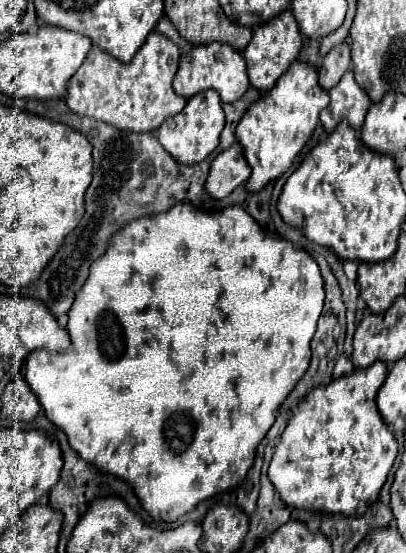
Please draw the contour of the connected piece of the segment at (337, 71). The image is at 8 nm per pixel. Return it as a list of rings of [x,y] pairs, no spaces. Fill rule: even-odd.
[[[349,43],[333,47],[325,55],[325,59],[319,67],[319,85],[321,85],[321,89],[329,91],[331,87],[335,87],[339,83],[339,79],[343,77],[343,73],[349,69],[349,65],[351,65],[351,47],[349,47]]]

